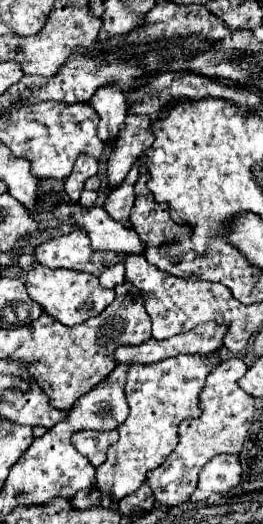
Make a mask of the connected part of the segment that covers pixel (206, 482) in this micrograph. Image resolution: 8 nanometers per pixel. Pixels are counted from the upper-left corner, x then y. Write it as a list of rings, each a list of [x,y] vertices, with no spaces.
[[[219,454],[200,471],[198,487],[190,501],[206,501],[214,493],[228,493],[240,485],[242,466],[238,455]]]

